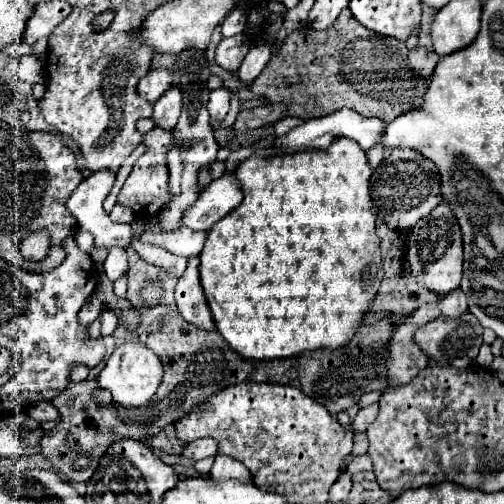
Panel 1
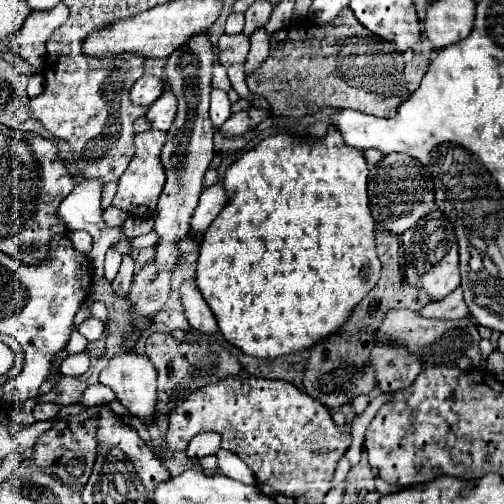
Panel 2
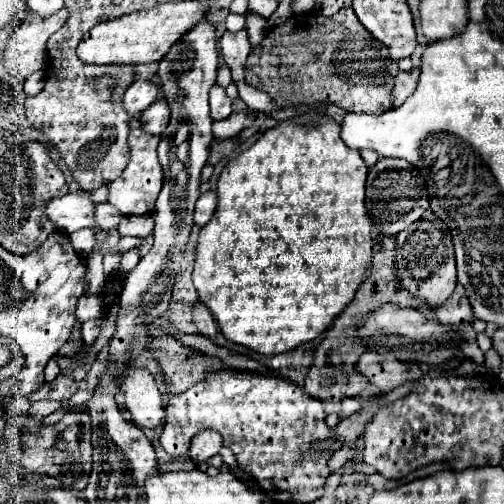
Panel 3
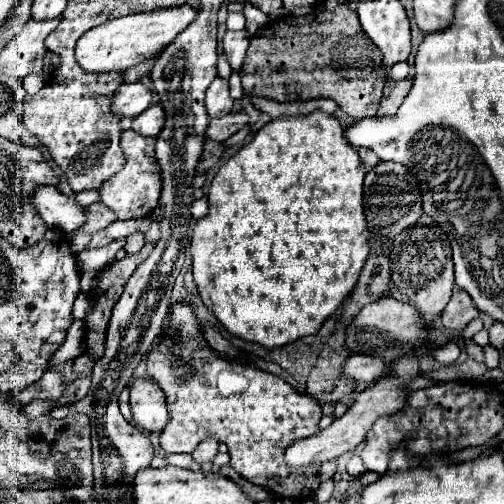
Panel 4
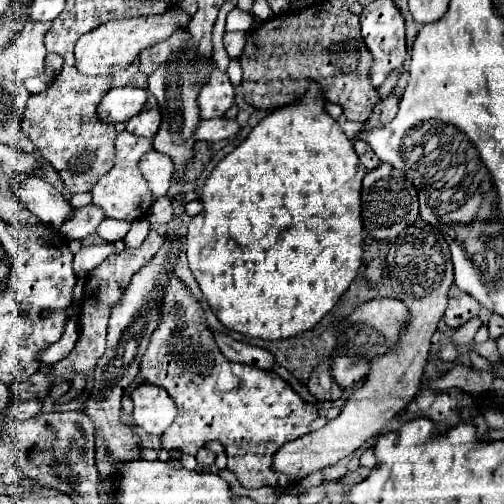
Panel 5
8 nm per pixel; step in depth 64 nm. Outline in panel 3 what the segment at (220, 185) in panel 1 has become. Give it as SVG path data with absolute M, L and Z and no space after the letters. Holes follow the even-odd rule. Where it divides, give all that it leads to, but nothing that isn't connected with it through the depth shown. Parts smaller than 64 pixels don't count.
M210 190L210 192L204 192L198 202L196 202L196 210L194 210L194 222L196 226L204 226L214 210L216 210L216 204L218 204L218 196L216 196L216 190Z

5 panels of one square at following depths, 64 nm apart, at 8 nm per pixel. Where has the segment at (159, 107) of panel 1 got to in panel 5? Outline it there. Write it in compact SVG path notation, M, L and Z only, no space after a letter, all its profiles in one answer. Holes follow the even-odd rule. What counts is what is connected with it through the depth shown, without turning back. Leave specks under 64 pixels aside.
M148 108L148 110L142 110L140 114L132 116L128 120L128 126L126 130L136 134L136 136L144 136L144 138L154 138L154 134L158 132L160 128L160 110L158 108Z

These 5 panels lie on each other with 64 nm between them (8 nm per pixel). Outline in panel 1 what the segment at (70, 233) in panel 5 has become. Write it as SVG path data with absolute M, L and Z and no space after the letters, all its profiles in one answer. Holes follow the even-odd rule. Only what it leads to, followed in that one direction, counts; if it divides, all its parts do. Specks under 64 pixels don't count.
M116 204L116 206L114 206L114 210L110 212L110 218L112 218L114 222L126 222L126 224L132 224L132 222L136 220L136 214L134 214L134 210L132 210L132 208Z

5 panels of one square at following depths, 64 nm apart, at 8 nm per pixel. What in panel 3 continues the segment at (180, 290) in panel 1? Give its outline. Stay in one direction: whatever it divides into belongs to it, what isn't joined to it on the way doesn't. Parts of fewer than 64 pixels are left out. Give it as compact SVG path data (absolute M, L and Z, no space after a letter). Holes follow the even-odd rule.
M196 302L194 304L194 310L192 310L192 318L194 318L194 324L198 328L198 334L214 340L214 316L210 314L210 310L202 304L202 302Z

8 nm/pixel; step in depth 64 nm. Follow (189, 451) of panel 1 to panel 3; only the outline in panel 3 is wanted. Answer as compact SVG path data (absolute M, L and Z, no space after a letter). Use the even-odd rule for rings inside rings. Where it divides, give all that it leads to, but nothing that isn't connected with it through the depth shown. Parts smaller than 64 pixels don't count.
M204 430L192 438L188 454L194 462L200 464L200 462L206 462L210 456L218 454L220 448L222 448L222 436L214 430Z

